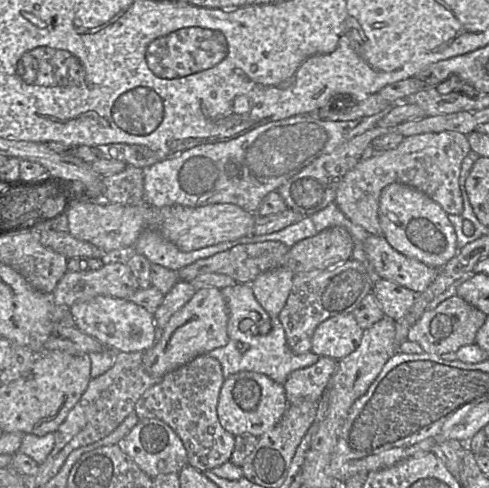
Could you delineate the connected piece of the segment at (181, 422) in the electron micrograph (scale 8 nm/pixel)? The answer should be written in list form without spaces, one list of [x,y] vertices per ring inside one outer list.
[[[200,355],[189,363],[164,375],[159,383],[149,388],[135,405],[139,420],[156,418],[170,426],[181,439],[188,464],[204,472],[230,461],[235,436],[220,424],[217,405],[225,381],[218,360]]]

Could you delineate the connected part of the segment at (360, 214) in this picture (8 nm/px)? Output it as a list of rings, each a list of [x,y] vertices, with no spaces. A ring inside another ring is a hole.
[[[459,132],[424,133],[404,137],[403,141],[396,148],[368,159],[361,159],[349,170],[338,186],[334,202],[354,224],[361,226],[370,235],[377,236],[382,235],[379,221],[380,194],[384,187],[392,183],[405,184],[416,188],[439,204],[448,215],[459,215],[463,212],[464,208],[459,176],[462,162],[470,151],[471,147],[467,136]]]

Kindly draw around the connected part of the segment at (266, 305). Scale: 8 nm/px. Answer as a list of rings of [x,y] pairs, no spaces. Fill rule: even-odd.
[[[280,266],[260,274],[251,283],[256,300],[271,316],[278,316],[285,306],[294,275],[290,269]]]

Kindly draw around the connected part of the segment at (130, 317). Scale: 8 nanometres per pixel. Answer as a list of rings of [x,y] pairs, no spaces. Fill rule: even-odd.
[[[100,295],[78,301],[68,310],[70,321],[80,331],[116,352],[145,352],[156,342],[156,325],[153,315],[129,300]]]

